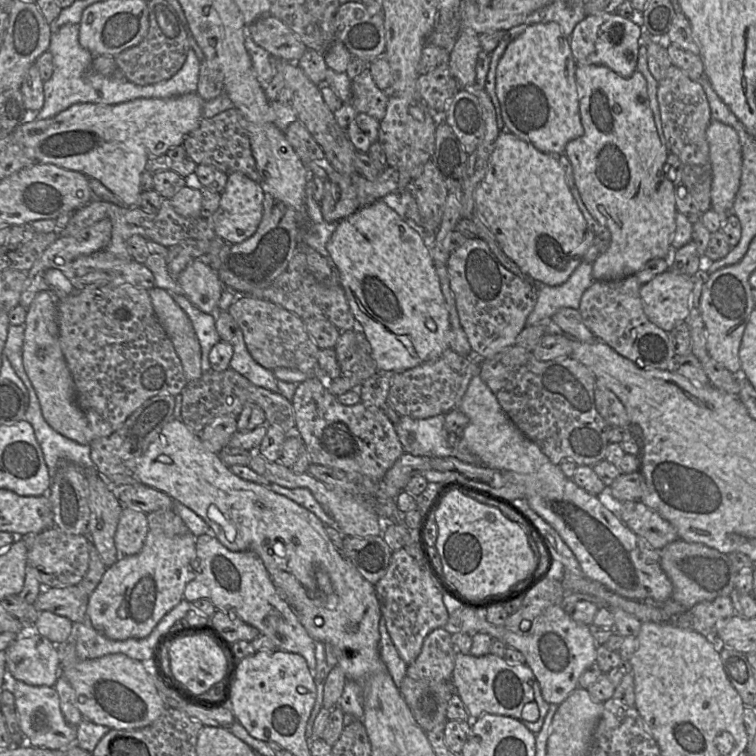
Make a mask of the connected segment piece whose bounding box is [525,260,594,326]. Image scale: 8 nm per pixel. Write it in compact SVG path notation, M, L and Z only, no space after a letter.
M582 260L569 278L562 284L549 286L534 281L536 303L527 316L525 325L548 324L551 316L560 308L578 309L584 291L594 281L592 264Z

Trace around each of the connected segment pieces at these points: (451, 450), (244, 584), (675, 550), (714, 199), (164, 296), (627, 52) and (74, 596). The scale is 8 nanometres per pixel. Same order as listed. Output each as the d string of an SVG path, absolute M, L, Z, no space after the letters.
M439 414L430 418L425 419L415 419L409 416L401 416L399 421L394 424L395 430L397 432L398 438L402 444L404 453L408 453L414 456L426 456L426 457L456 457L461 461L468 462L468 463L481 463L474 455L469 453L463 446L462 446L462 439L461 439L461 446L451 446L448 441L448 431L445 429L444 422L445 422L445 415L446 414Z
M212 533L196 537L196 555L200 566L194 579L185 587L184 599L191 604L198 599L209 599L217 610L235 615L254 626L274 643L277 650L301 655L314 679L315 641L275 586L262 559L251 550L236 552L227 549Z
M681 539L667 544L659 552L661 567L673 585L671 598L687 609L719 596L729 596L735 589L738 571L733 567L728 554L701 543L689 543Z
M712 119L706 139L712 167L711 209L732 213L742 172L739 136L731 126Z
M153 287L148 294L154 313L181 361L186 380L200 378L201 348L189 317L167 290Z
M615 13L586 16L573 30L569 39L576 65L604 65L623 78L630 77L636 69L640 37L643 27Z
M78 585L66 588L42 588L33 604L39 611L49 611L67 617L74 623L87 619L88 595Z

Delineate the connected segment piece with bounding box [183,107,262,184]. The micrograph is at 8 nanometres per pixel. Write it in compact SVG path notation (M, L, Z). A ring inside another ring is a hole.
M235 107L210 118L202 118L199 126L185 137L183 146L197 165L212 165L227 175L241 172L262 184L262 177L252 155L250 139L243 127L243 118Z

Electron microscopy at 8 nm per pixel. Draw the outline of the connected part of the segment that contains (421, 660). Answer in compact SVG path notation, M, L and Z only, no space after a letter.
M437 628L425 638L419 656L408 665L406 675L414 680L451 681L456 654L451 634Z

